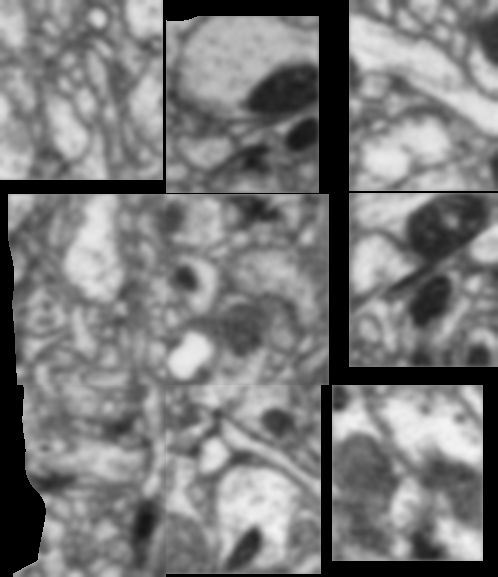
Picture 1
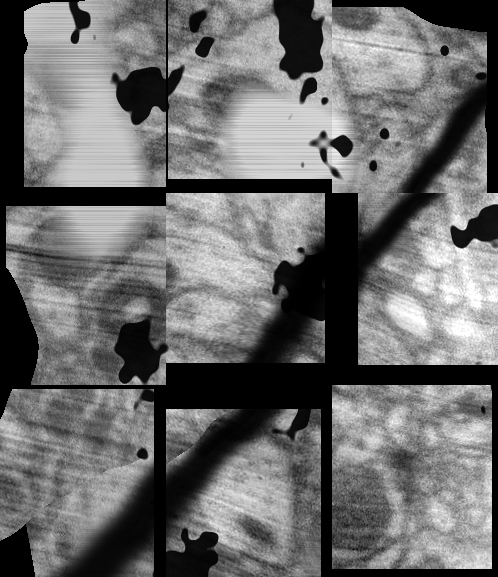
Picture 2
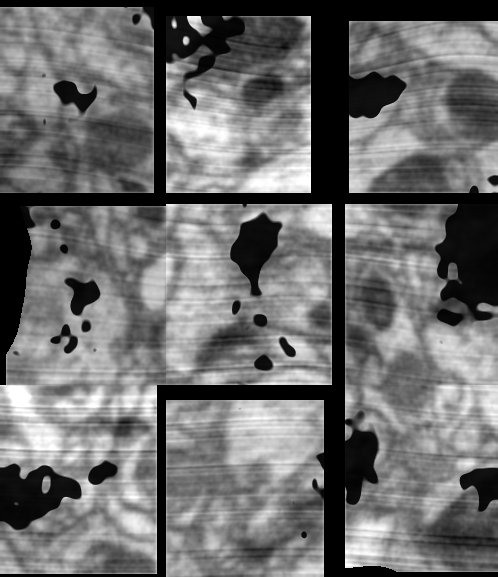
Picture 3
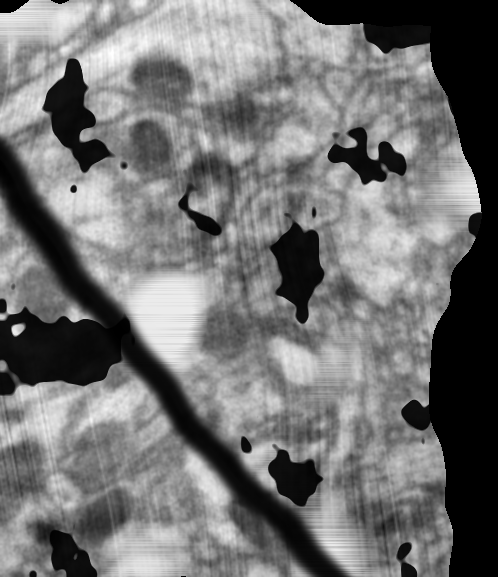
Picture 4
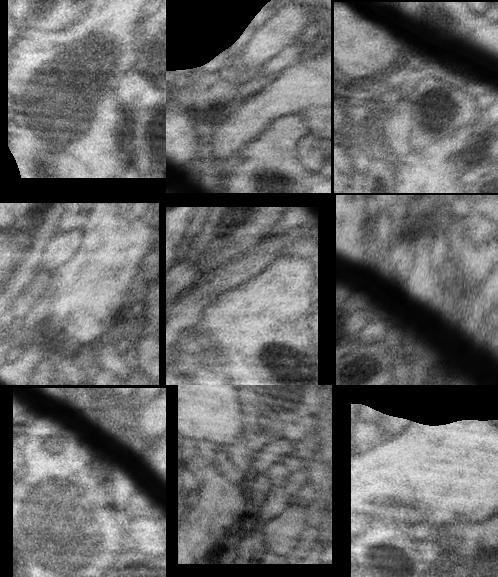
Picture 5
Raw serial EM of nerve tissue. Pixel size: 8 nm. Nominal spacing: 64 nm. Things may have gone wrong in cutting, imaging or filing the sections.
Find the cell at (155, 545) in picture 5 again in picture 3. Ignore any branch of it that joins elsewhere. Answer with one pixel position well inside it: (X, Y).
(86, 493)

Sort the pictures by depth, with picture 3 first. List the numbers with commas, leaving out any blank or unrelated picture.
3, 2, 1, 4, 5

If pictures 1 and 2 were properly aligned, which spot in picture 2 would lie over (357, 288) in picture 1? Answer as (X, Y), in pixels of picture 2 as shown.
(224, 332)

